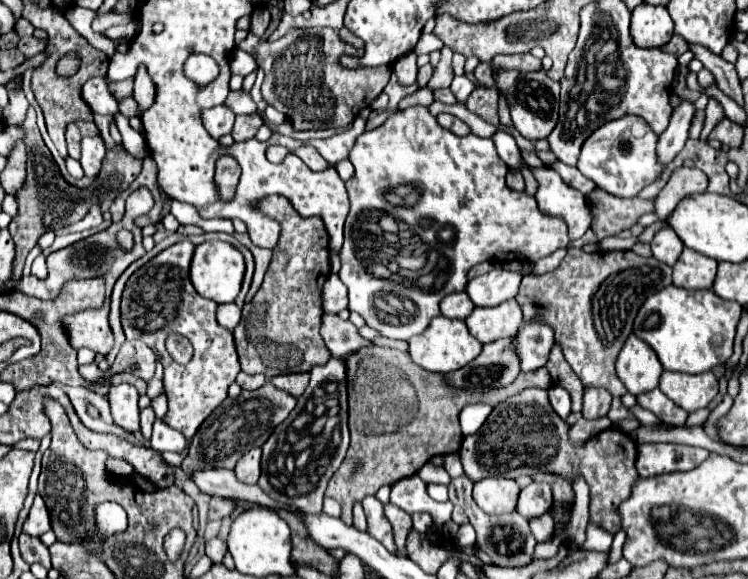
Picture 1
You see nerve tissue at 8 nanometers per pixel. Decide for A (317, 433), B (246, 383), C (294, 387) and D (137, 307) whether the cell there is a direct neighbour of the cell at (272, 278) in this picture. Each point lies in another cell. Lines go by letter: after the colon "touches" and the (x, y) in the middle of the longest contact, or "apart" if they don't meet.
A: touches (319, 364)
B: touches (255, 374)
C: touches (289, 373)
D: touches (236, 351)

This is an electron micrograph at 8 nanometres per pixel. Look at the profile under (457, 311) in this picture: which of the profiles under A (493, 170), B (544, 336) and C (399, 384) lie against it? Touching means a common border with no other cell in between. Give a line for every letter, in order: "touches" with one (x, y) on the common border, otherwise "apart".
A: touches (445, 296)
B: apart
C: apart

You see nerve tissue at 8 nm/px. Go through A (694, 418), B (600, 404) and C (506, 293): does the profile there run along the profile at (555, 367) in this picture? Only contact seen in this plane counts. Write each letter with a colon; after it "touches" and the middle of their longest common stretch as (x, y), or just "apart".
A: apart
B: touches (582, 399)
C: apart

